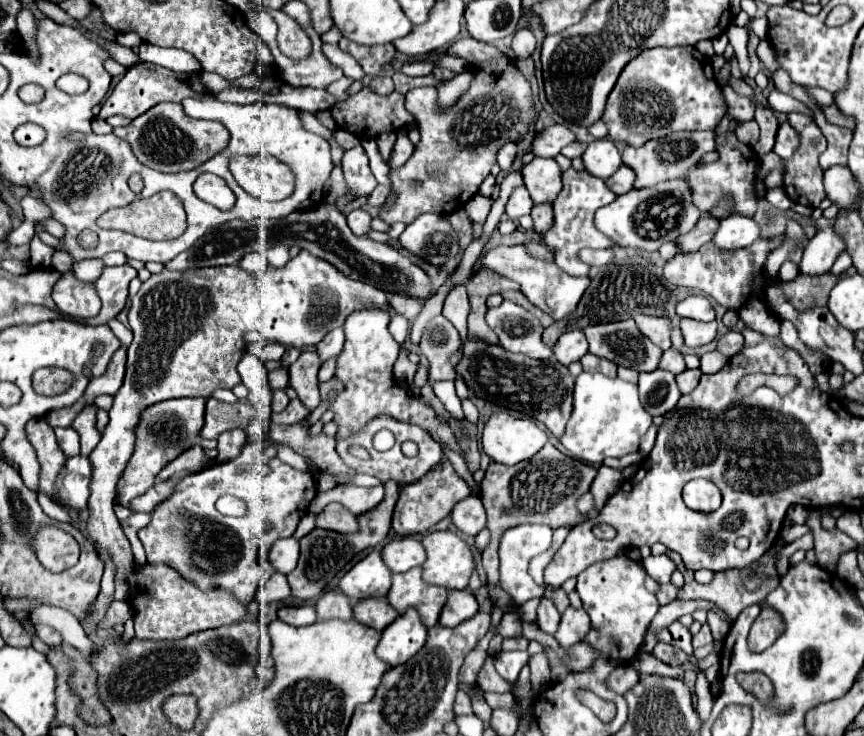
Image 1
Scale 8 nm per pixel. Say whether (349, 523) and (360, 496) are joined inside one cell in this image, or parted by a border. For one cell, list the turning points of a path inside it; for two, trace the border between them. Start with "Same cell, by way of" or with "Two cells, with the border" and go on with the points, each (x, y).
Two cells, with the border (317, 514), (320, 514), (324, 510), (324, 507), (327, 507), (331, 502), (338, 502), (341, 503), (345, 508), (348, 508), (354, 515), (359, 516)

